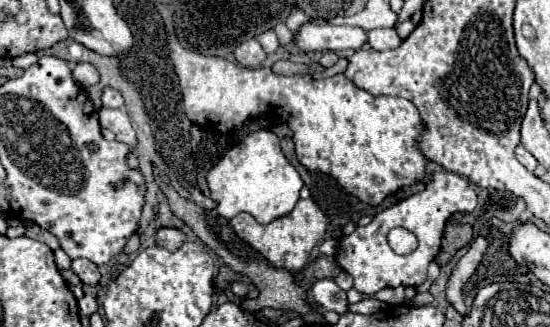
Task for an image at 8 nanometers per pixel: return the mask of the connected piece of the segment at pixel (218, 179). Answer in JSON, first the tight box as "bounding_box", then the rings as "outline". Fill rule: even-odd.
{"bounding_box":[207,130,303,224],"outline":[[[255,130],[245,140],[227,150],[227,154],[207,172],[211,198],[219,204],[217,212],[233,218],[239,212],[249,212],[259,224],[269,224],[275,218],[289,214],[297,200],[303,180],[295,166],[285,158],[279,138],[271,130]]]}

